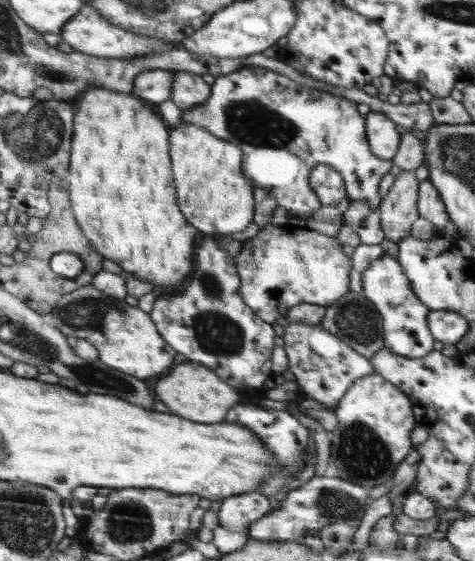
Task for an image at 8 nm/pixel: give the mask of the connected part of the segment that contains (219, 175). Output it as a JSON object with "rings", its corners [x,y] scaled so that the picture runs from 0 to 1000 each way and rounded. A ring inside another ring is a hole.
{"rings":[[[379,221],[360,237],[362,301],[379,371],[421,414],[484,419],[528,403],[537,357],[531,332],[509,314],[509,271],[497,257],[455,244],[427,225]]]}

